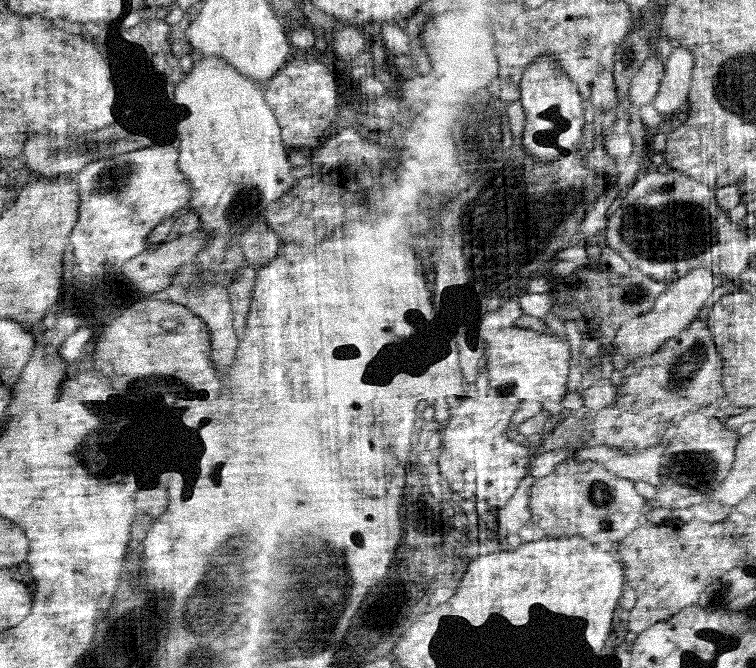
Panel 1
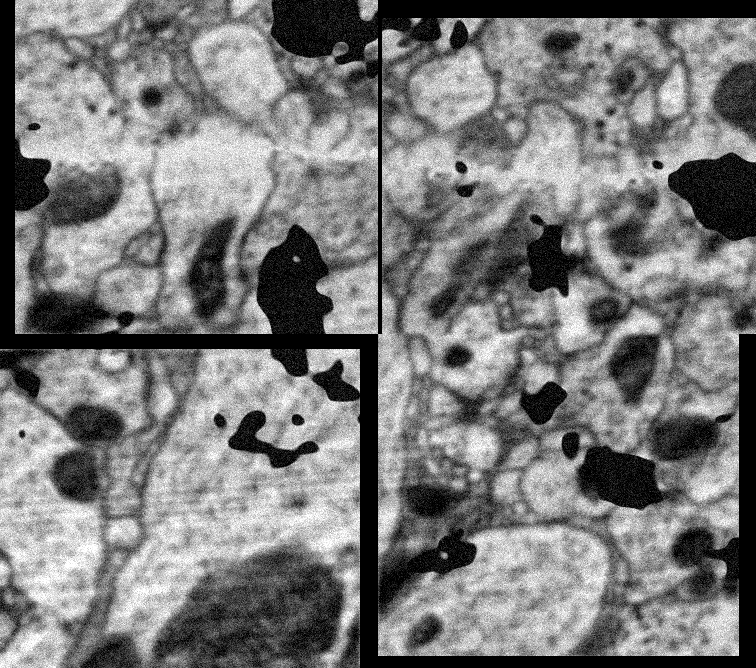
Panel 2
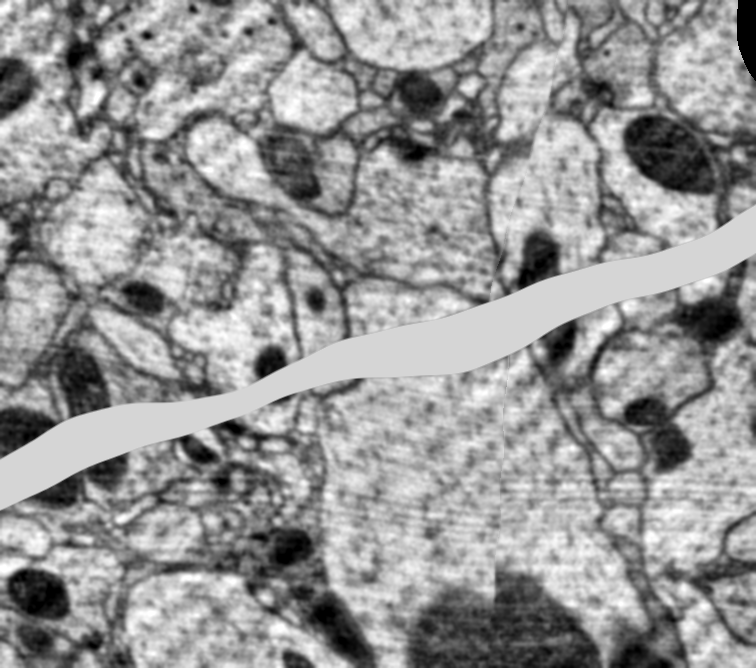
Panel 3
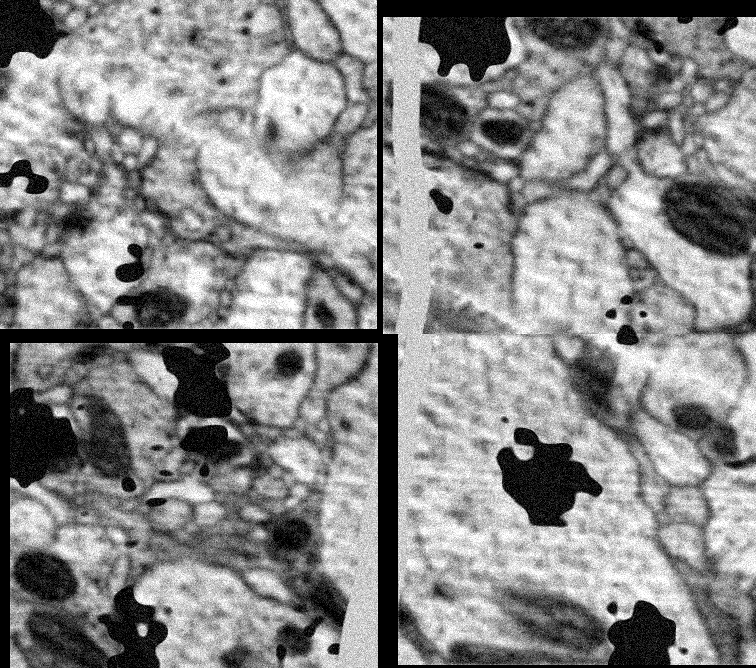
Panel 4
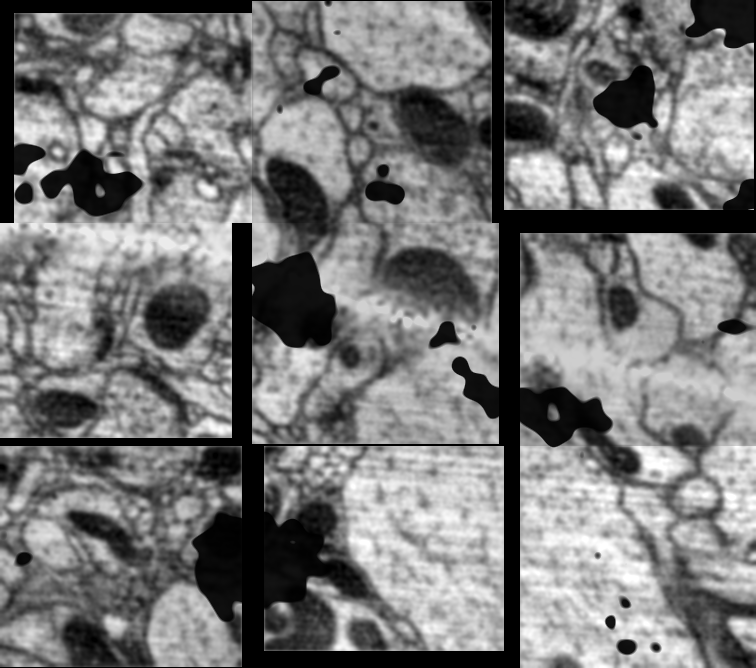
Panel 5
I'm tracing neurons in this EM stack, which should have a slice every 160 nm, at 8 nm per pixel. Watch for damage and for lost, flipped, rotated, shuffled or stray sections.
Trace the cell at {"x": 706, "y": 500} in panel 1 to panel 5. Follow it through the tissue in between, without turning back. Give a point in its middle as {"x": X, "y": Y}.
{"x": 46, "y": 540}

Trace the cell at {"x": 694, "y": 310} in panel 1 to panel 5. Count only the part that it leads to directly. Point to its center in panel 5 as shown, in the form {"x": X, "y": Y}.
{"x": 192, "y": 389}

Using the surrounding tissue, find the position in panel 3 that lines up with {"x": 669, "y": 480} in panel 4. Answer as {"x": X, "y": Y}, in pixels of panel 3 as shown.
{"x": 624, "y": 475}

